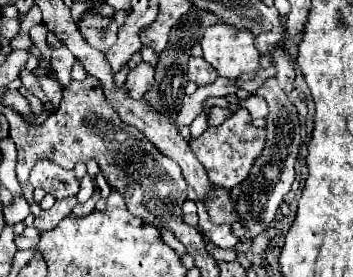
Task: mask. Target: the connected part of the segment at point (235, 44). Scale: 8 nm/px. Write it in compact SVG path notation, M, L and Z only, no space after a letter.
M216 23L210 25L200 41L202 49L204 49L204 59L218 71L220 77L228 77L228 79L236 79L240 73L250 73L258 69L258 49L254 47L254 35L248 29L238 29L226 23Z

